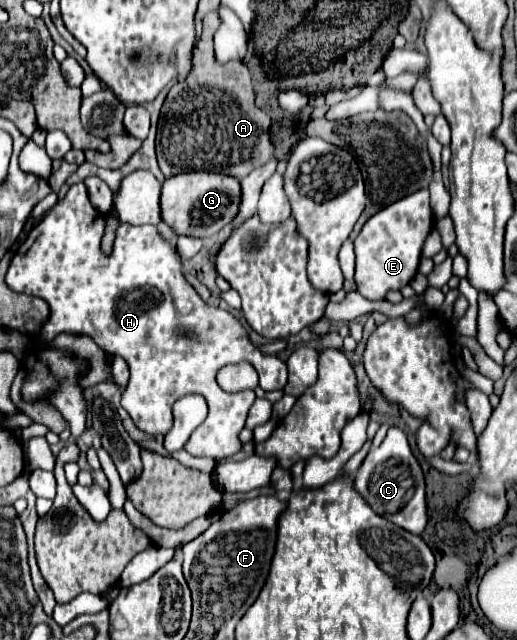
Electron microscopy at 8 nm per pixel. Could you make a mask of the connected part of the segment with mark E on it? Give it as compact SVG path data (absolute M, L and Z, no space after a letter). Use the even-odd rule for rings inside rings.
M420 189L384 207L374 217L370 217L354 241L354 249L356 249L354 279L358 283L358 293L362 293L366 299L376 301L376 299L384 299L384 295L392 289L406 287L418 273L422 243L432 227L434 227L434 217L426 189Z

